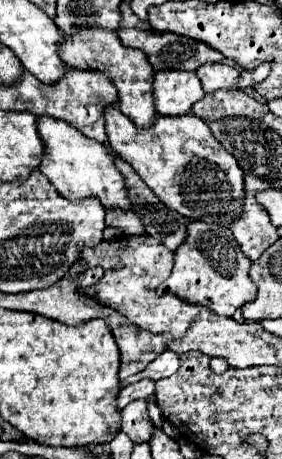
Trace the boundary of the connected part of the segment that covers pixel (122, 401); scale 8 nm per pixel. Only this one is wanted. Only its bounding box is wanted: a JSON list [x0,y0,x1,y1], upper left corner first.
[117,379,155,407]

